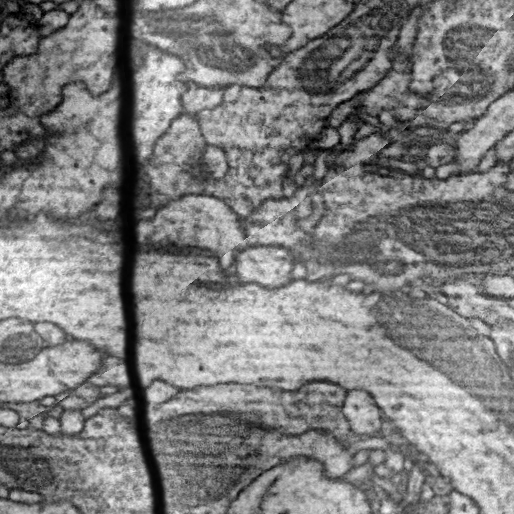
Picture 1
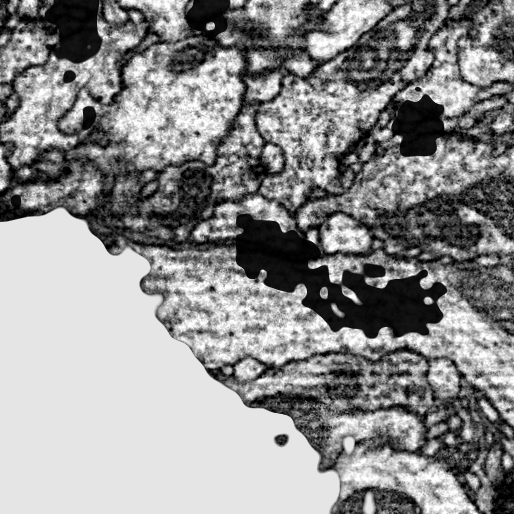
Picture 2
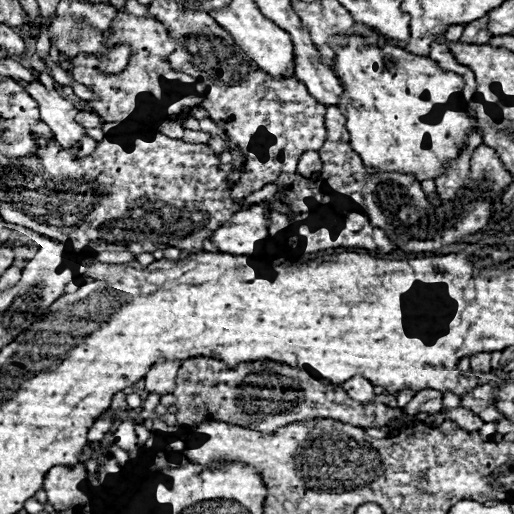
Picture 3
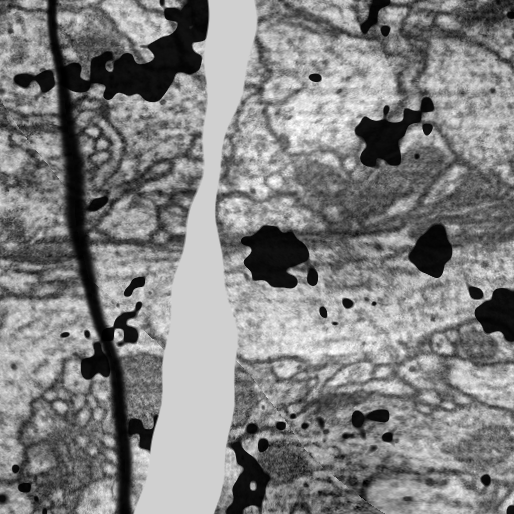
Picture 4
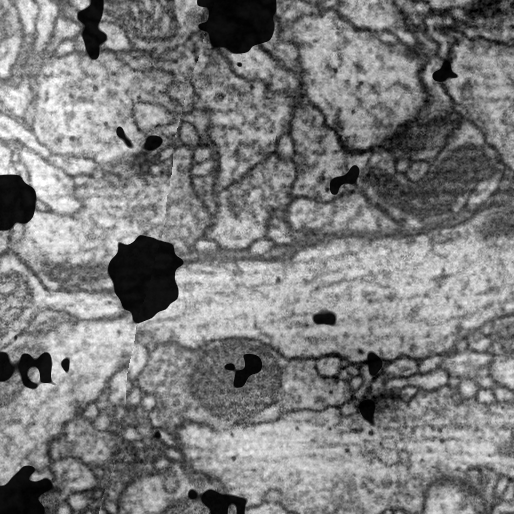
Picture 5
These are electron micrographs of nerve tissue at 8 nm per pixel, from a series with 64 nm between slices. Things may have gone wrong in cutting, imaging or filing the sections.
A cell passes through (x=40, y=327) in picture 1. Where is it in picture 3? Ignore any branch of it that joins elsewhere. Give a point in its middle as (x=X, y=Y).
(x=482, y=362)

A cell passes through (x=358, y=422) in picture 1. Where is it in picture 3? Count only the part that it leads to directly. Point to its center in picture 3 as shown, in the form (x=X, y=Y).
(x=161, y=381)

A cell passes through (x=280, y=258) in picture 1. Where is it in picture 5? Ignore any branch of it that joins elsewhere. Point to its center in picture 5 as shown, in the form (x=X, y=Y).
(x=244, y=209)

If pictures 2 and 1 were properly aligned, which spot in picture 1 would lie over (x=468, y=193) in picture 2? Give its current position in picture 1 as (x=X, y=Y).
(x=394, y=225)

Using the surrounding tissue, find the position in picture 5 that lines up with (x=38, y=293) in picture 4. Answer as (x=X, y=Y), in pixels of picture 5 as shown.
(x=92, y=314)

